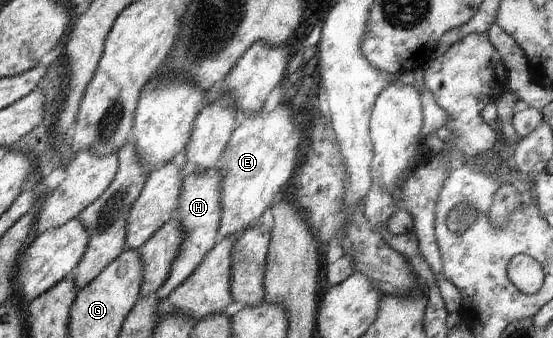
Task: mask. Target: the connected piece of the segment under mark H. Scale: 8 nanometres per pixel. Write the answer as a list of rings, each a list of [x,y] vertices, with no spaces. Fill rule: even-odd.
[[[217,168],[208,170],[204,175],[193,172],[181,179],[178,207],[176,207],[174,219],[184,229],[184,241],[180,245],[176,259],[172,261],[172,267],[170,267],[166,281],[156,292],[160,301],[168,297],[176,287],[182,285],[196,271],[196,267],[204,261],[204,257],[210,253],[212,247],[216,245],[216,235],[222,215],[222,206],[220,205],[222,199],[220,197],[222,197],[222,177],[220,177]]]

